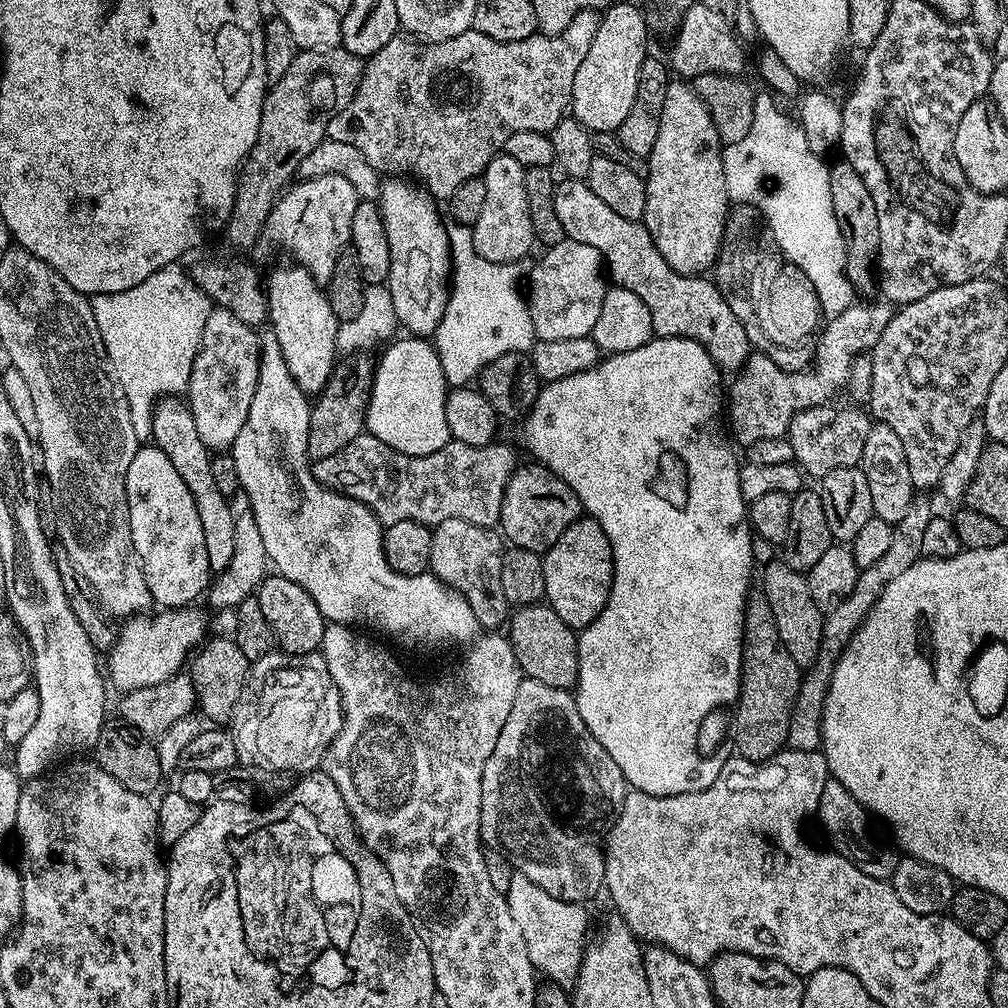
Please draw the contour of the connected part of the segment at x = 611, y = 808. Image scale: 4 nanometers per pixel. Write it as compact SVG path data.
M521 679L518 686L518 698L514 698L514 706L510 706L510 715L506 718L506 726L502 726L502 734L498 734L498 742L494 742L494 754L490 754L490 758L486 758L486 766L482 770L482 818L480 819L480 838L481 841L489 849L504 853L504 857L511 862L513 869L520 872L526 878L530 878L530 882L534 882L534 886L542 886L542 890L546 890L546 894L554 894L554 898L562 898L566 902L574 902L575 904L584 904L588 902L591 896L601 895L604 888L604 849L602 847L602 833L616 820L616 815L622 810L622 802L626 795L626 781L622 770L618 770L618 762L614 762L614 758L610 758L610 754L606 754L606 750L602 750L602 742L598 742L598 738L594 738L594 734L590 734L590 730L586 726L586 722L582 722L582 714L578 714L578 706L576 705L575 695L567 688L555 688L554 686L546 686L543 682Z

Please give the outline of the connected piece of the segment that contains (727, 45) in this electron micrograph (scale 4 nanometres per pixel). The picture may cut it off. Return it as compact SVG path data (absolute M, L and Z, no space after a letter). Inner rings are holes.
M693 2L679 28L674 33L676 41L672 44L672 60L670 68L677 77L691 78L698 74L726 74L740 76L744 68L744 48L738 39L733 25L708 9L702 2Z

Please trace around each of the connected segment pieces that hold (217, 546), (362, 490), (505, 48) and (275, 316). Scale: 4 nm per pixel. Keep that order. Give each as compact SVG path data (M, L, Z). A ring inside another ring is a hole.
M165 396L164 399L156 403L156 408L152 412L152 435L150 440L155 447L162 450L162 454L166 454L166 458L170 458L174 470L178 470L178 475L182 477L182 482L186 482L186 490L190 490L190 494L194 498L194 506L198 506L198 518L202 522L202 538L206 542L206 558L208 559L209 569L216 574L228 570L232 560L237 559L238 556L235 550L237 513L228 505L230 503L229 497L223 496L218 490L218 482L214 482L213 453L204 445L202 438L198 438L198 426L194 426L192 411L180 396Z
M362 434L354 438L354 442L342 446L338 454L330 454L330 458L315 461L314 468L321 484L328 485L349 500L362 502L378 517L381 525L387 526L409 520L435 526L446 522L446 518L466 518L466 522L474 522L474 526L495 529L500 523L502 498L508 479L518 467L515 454L500 443L466 446L462 442L449 439L448 444L442 446L442 450L434 450L434 454L411 456L386 446L386 442L378 438Z
M596 10L579 12L574 22L570 22L570 26L562 30L562 34L557 36L537 34L525 40L505 44L475 30L458 34L458 38L446 38L446 42L433 44L409 38L404 34L397 34L394 38L390 38L390 42L386 42L386 46L382 46L382 50L367 57L364 74L360 79L360 85L356 88L354 98L338 115L330 118L327 139L334 142L346 142L349 146L358 146L358 150L362 150L362 155L366 157L366 162L370 162L370 166L374 166L376 172L387 174L392 178L415 178L437 201L447 202L454 194L454 190L462 186L462 182L483 177L486 166L503 149L506 138L510 138L510 134L518 130L551 133L552 128L558 126L560 120L565 119L572 103L574 74L578 74L578 66L582 66L582 58L586 58L586 53L590 51L590 42L594 42L594 34L598 34L600 17L601 13Z
M291 267L276 268L266 276L268 324L278 338L282 358L286 358L290 374L294 374L294 382L298 382L300 389L306 393L319 394L324 391L337 367L336 338L341 321L336 319L334 310L330 310L328 293L321 281L312 277L304 268Z

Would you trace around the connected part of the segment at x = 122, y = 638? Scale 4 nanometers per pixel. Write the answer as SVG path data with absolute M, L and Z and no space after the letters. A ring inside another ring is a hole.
M196 606L161 609L157 613L150 617L148 614L129 617L121 625L115 645L109 649L106 670L112 674L111 687L120 688L121 693L133 692L142 686L158 686L158 682L172 679L207 637L206 618Z

